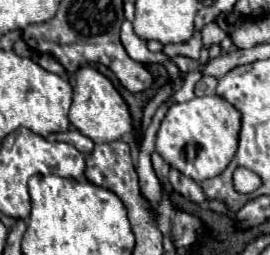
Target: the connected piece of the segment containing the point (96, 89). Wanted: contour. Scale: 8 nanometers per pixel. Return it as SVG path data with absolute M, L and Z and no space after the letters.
M83 67L75 75L69 121L77 131L87 135L93 143L111 143L111 141L123 139L123 135L133 131L131 115L129 115L129 109L127 109L123 97L113 87L113 83L93 67Z

